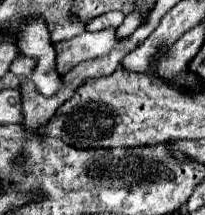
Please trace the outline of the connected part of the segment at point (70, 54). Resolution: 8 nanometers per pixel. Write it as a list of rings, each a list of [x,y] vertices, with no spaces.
[[[102,29],[96,33],[80,33],[78,37],[54,43],[56,49],[56,63],[58,63],[58,73],[70,71],[74,65],[102,57],[112,51],[120,41],[116,41],[116,31],[114,29]]]

